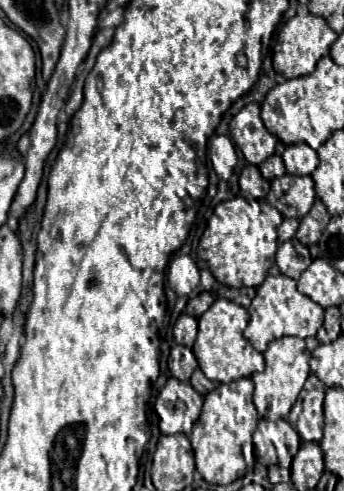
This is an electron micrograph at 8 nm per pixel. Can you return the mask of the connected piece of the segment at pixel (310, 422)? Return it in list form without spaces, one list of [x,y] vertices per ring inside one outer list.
[[[310,374],[296,404],[290,410],[290,424],[298,432],[302,442],[318,442],[322,438],[322,402],[324,402],[324,384]]]

